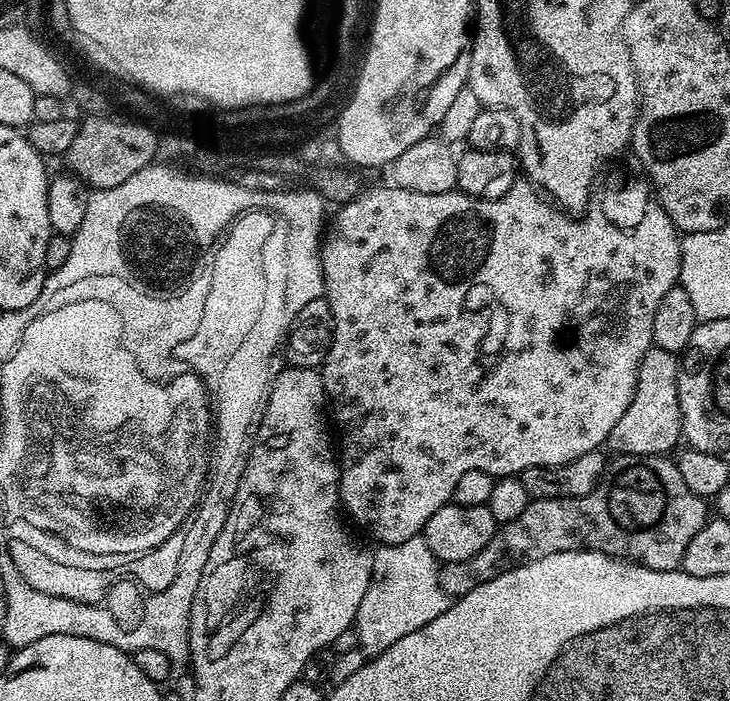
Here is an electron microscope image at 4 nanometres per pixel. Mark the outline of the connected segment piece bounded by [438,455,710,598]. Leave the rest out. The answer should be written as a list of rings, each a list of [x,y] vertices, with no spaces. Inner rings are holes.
[[[667,455],[630,456],[626,462],[620,463],[624,464],[618,465],[613,472],[611,469],[596,488],[582,498],[529,500],[522,515],[514,518],[514,522],[499,525],[490,542],[486,542],[486,546],[482,546],[482,550],[478,550],[474,558],[440,564],[438,586],[442,586],[448,596],[459,598],[470,594],[474,586],[482,586],[482,582],[490,582],[495,576],[508,572],[511,568],[559,552],[604,552],[608,556],[615,556],[617,560],[626,560],[642,568],[659,572],[677,571],[686,546],[710,519],[708,508],[704,505],[707,504],[705,497],[696,496],[694,490],[686,487],[686,482],[682,482],[682,474],[678,474],[678,466]]]

